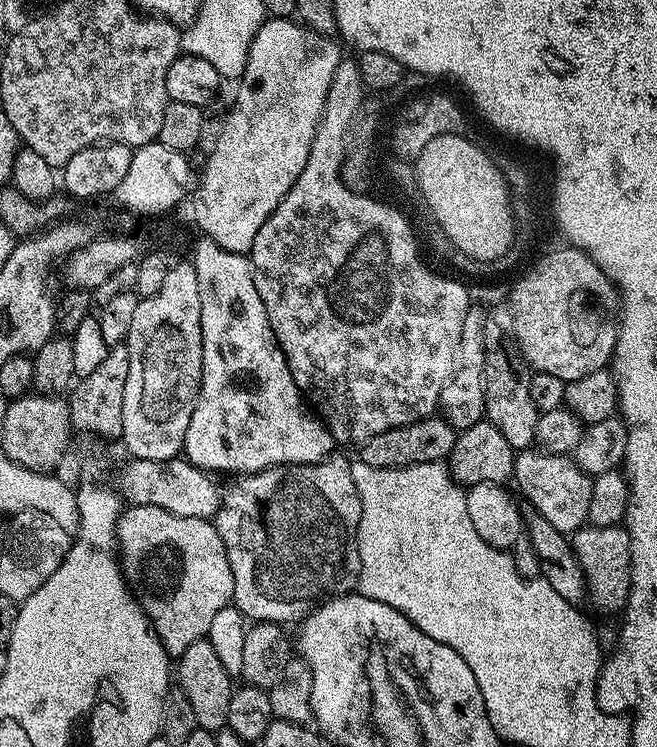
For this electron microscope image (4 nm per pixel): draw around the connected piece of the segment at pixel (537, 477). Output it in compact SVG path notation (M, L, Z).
M536 446L525 448L516 452L512 474L527 503L554 530L571 534L588 524L593 477L583 472L571 455L560 456Z

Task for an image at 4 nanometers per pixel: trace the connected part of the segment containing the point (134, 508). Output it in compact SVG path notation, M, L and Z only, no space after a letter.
M133 504L121 511L116 523L116 543L118 545L120 571L124 574L124 581L128 584L128 591L131 592L132 599L140 604L140 608L146 614L152 629L158 634L158 638L162 642L162 646L167 650L169 657L179 658L187 648L194 646L194 642L207 637L210 630L210 621L218 615L218 610L222 610L227 604L232 603L234 574L230 570L230 558L226 558L226 546L222 546L222 538L218 534L215 523L212 520L203 520L202 518L178 518L178 514L170 514L170 510L162 510L158 506Z

